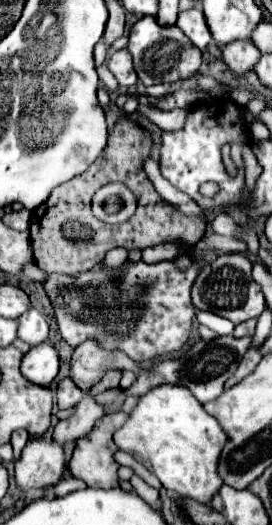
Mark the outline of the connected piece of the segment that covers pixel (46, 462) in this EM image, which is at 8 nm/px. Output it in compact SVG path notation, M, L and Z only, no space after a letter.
M50 435L32 437L16 461L16 487L20 493L56 485L64 473L64 449Z

